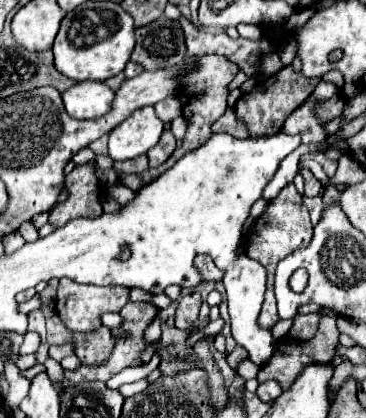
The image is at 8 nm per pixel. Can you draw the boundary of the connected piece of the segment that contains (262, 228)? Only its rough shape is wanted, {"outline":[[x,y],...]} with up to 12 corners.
{"outline":[[293,184],[269,202],[245,236],[245,252],[267,270],[258,318],[271,330],[279,316],[277,262],[313,234],[309,210]]}

